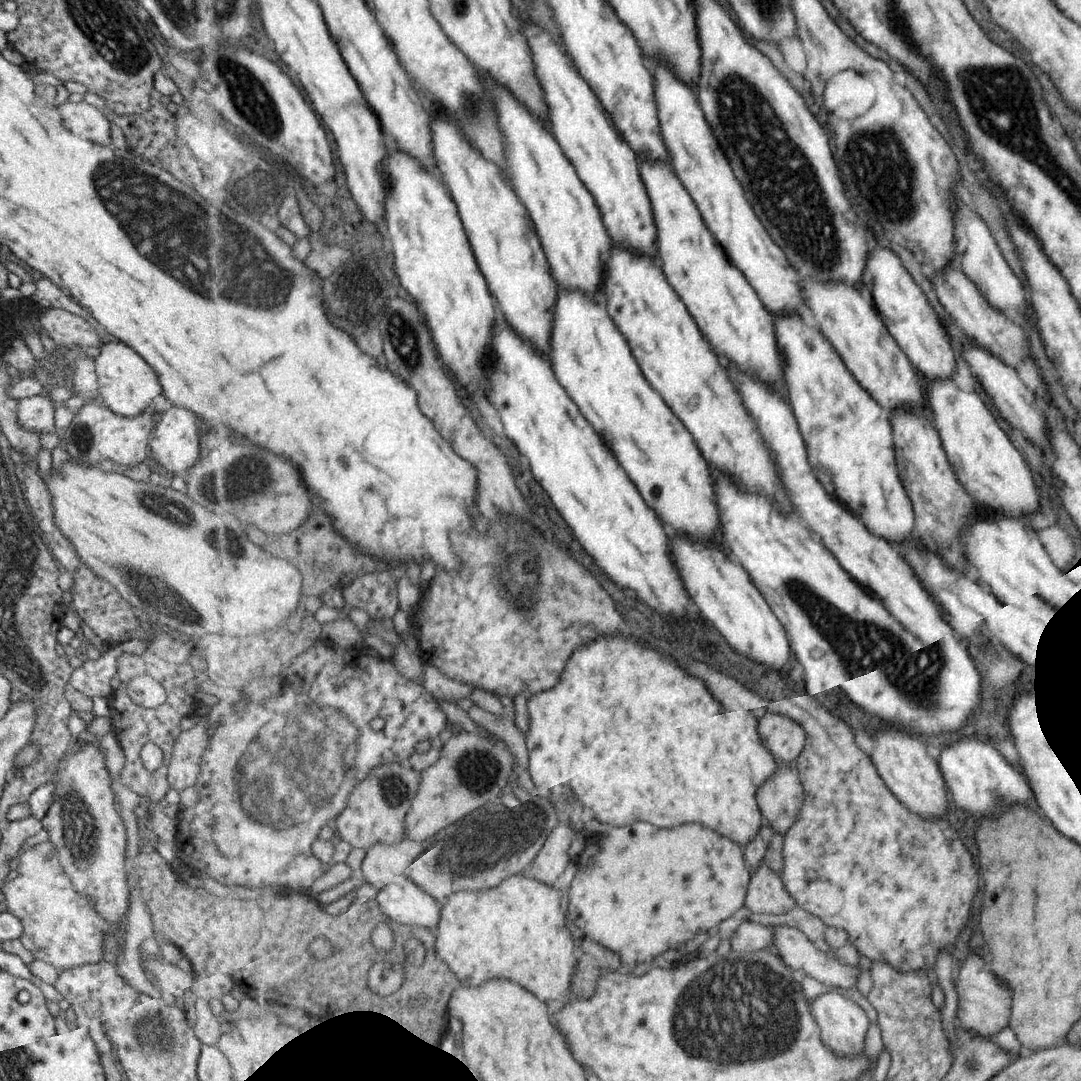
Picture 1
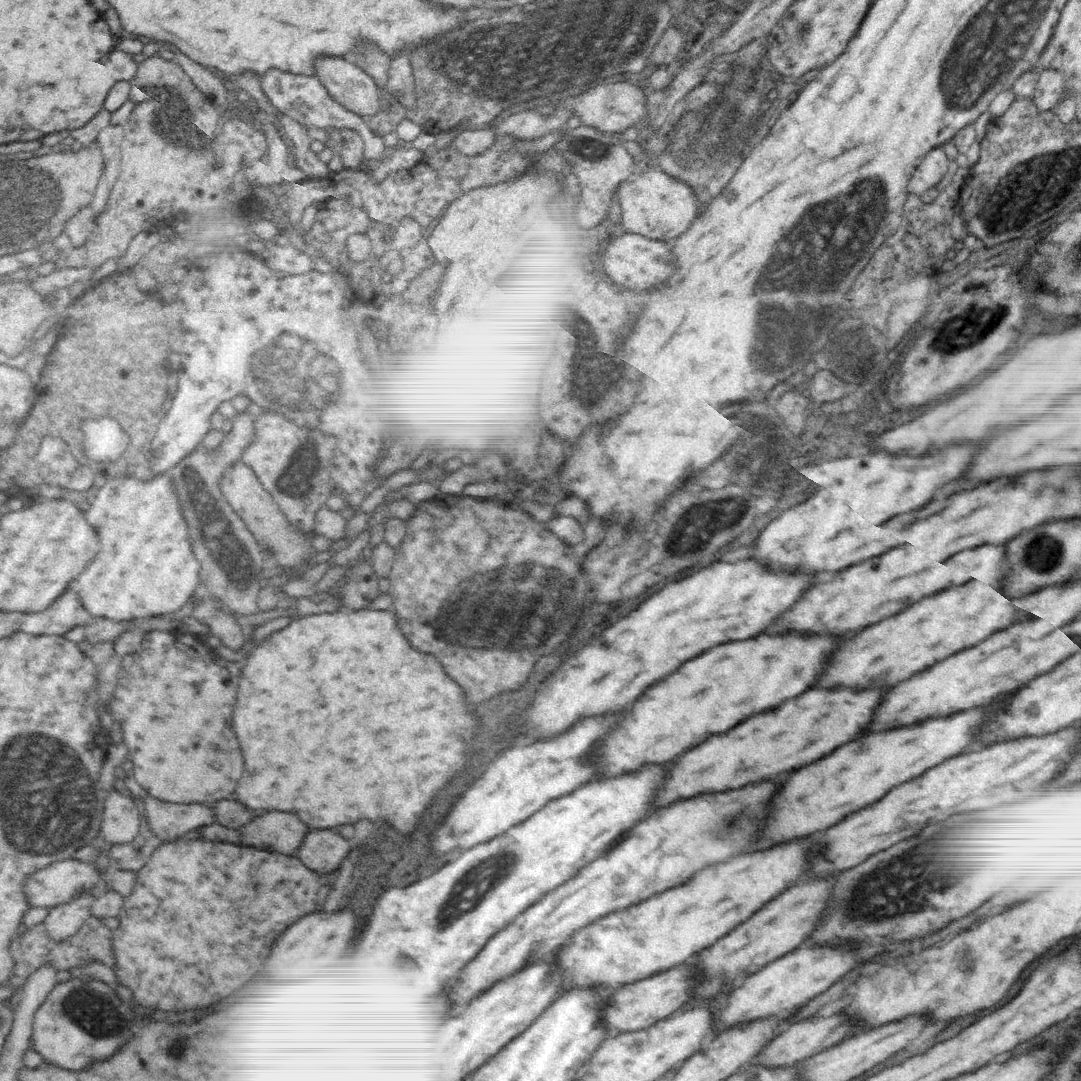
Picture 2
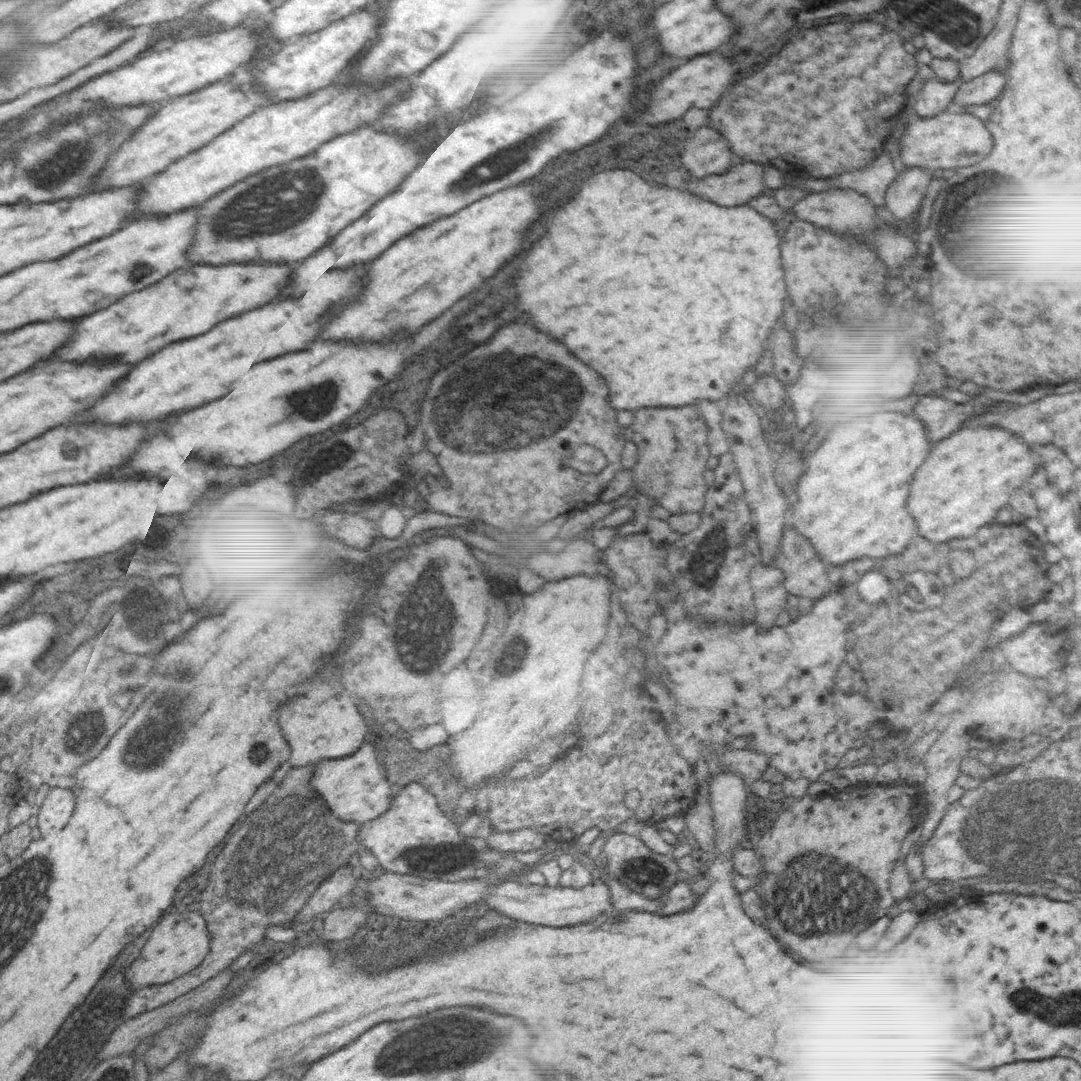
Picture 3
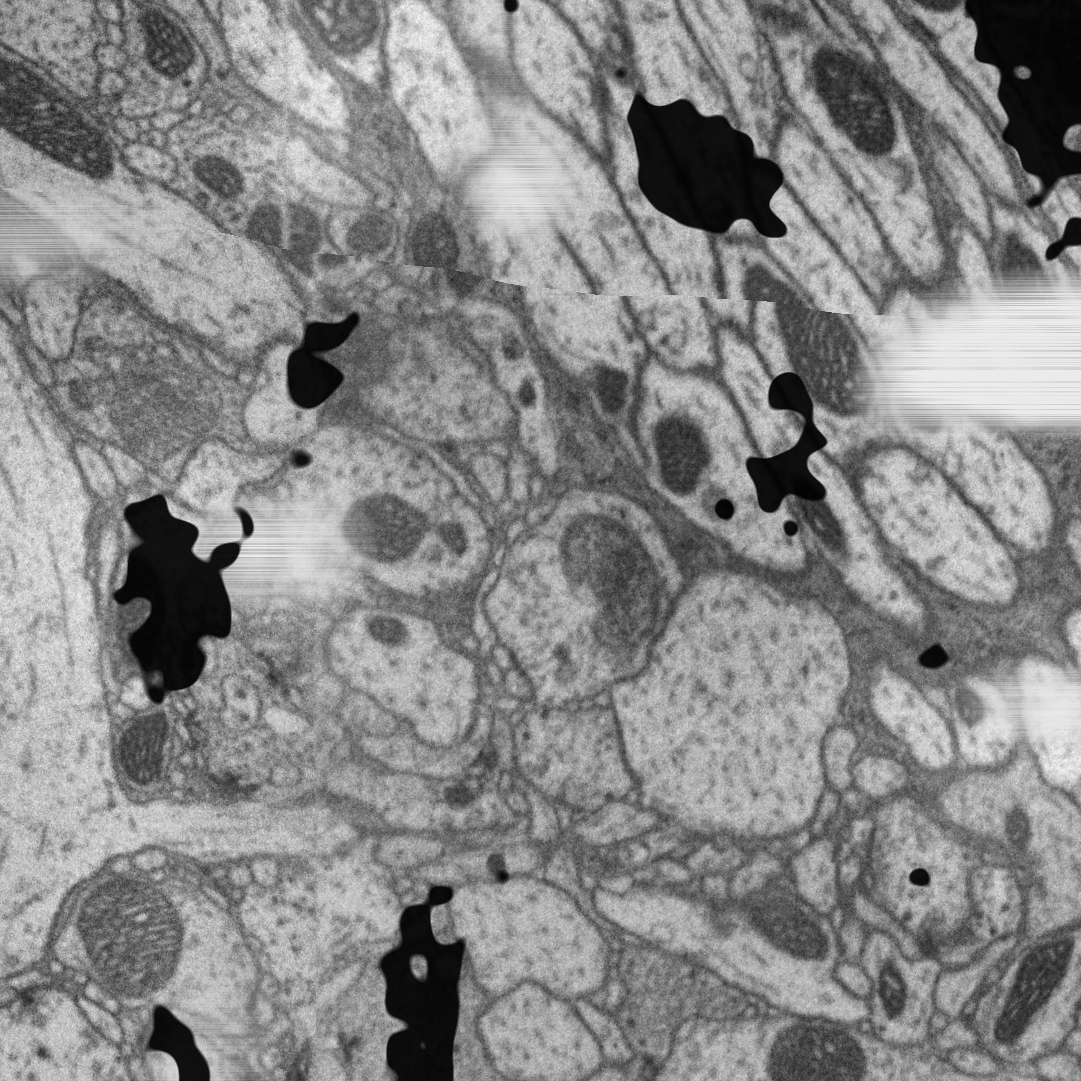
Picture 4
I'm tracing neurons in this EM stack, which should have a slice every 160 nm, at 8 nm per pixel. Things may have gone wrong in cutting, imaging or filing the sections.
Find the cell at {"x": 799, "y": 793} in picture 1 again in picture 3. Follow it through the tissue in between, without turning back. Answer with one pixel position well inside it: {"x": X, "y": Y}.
{"x": 742, "y": 182}

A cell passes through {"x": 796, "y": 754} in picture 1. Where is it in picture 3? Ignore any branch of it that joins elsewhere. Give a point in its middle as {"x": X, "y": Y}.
{"x": 707, "y": 151}

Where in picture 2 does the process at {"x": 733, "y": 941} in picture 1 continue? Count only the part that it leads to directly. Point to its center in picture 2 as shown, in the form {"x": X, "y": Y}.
{"x": 119, "y": 826}

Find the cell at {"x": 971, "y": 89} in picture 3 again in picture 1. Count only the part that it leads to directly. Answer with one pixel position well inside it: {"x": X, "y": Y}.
{"x": 801, "y": 954}

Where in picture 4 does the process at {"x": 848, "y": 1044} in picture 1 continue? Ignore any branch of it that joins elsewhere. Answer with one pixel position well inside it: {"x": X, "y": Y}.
{"x": 903, "y": 1002}

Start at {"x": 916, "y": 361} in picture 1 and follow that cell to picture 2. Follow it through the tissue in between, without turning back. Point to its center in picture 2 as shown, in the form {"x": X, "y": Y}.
{"x": 805, "y": 972}

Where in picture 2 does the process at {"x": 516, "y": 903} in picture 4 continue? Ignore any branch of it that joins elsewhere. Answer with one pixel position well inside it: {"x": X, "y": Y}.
{"x": 144, "y": 568}

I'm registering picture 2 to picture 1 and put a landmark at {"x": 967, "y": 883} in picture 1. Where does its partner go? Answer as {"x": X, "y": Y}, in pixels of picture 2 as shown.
{"x": 160, "y": 1019}

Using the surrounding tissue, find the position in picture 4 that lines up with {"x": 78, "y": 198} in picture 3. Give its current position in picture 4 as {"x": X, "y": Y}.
{"x": 794, "y": 170}

